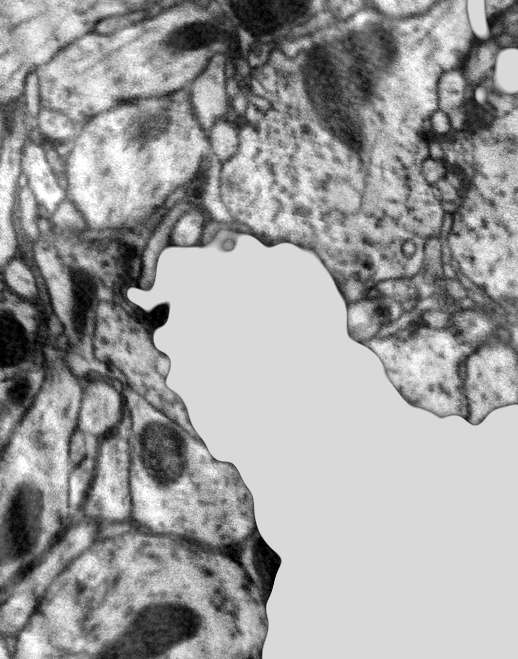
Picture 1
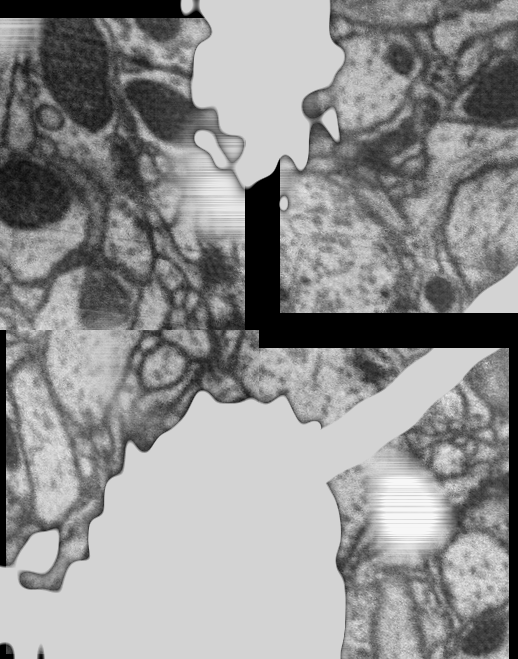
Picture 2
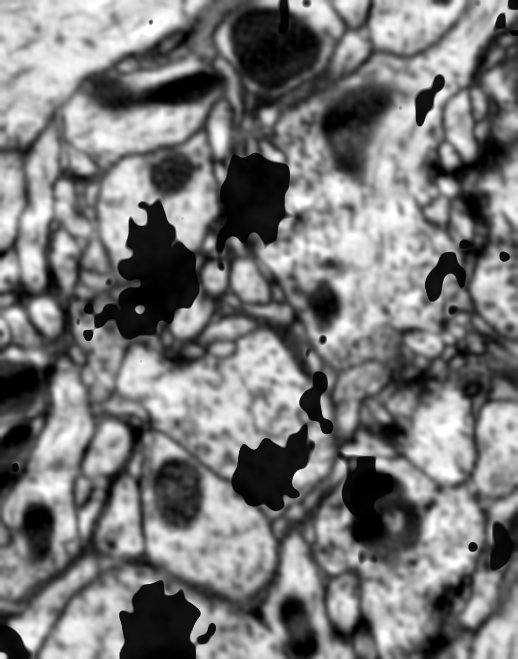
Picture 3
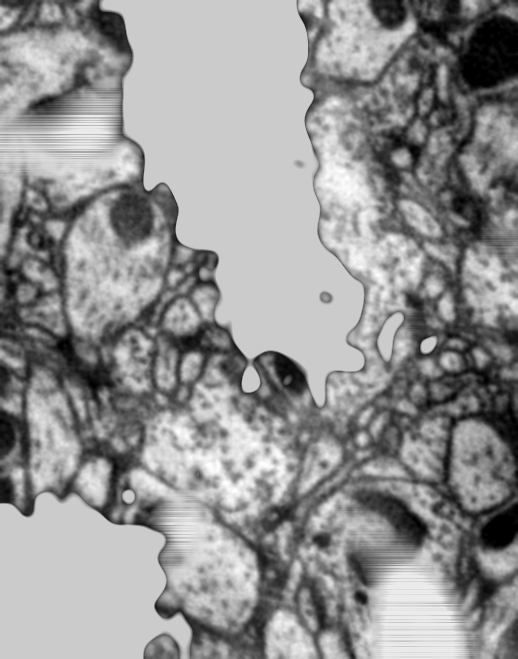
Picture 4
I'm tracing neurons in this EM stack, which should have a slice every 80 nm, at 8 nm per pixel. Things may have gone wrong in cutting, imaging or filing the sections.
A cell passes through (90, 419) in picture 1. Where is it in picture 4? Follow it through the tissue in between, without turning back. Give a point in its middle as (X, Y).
(92, 488)

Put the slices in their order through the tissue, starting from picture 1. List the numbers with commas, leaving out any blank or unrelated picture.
1, 3, 4, 2

